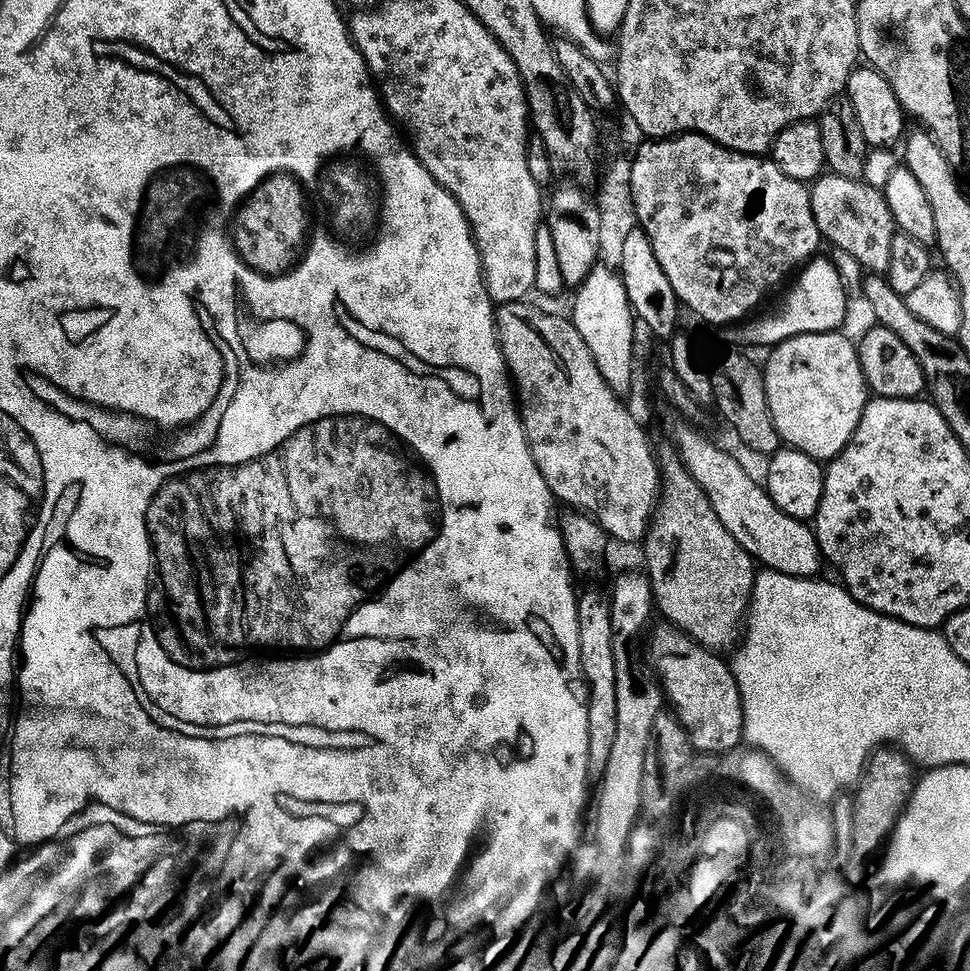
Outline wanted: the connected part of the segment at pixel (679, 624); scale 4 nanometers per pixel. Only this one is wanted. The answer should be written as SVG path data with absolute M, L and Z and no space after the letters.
M675 451L660 452L660 495L656 507L652 510L652 519L648 521L648 533L644 535L644 564L646 575L652 587L654 608L660 612L665 621L674 628L679 628L690 637L697 640L703 648L721 650L731 649L741 639L742 625L746 620L748 599L752 597L752 583L756 580L758 571L752 555L722 526L718 514L710 506L710 498L698 482L686 470Z

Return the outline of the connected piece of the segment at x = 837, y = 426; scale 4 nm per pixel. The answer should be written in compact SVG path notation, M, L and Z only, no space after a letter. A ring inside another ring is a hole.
M837 330L835 332L811 332L810 334L798 334L783 340L781 344L775 345L771 349L772 352L768 356L768 361L763 361L762 371L764 373L764 385L766 386L766 402L770 406L770 418L774 422L774 430L778 430L781 441L787 447L797 448L802 454L812 456L815 460L827 462L833 456L837 456L845 446L848 445L848 440L854 434L854 430L858 426L858 418L862 414L864 405L870 399L870 389L864 382L864 375L862 374L862 366L860 365L860 353L857 345L852 344L843 336L843 331Z

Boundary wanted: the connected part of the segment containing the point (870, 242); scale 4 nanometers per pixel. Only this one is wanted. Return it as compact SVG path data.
M821 174L811 181L808 197L814 222L827 243L829 240L834 247L841 248L845 257L853 256L861 269L869 273L886 272L890 262L891 239L898 233L898 229L881 189L859 179Z

